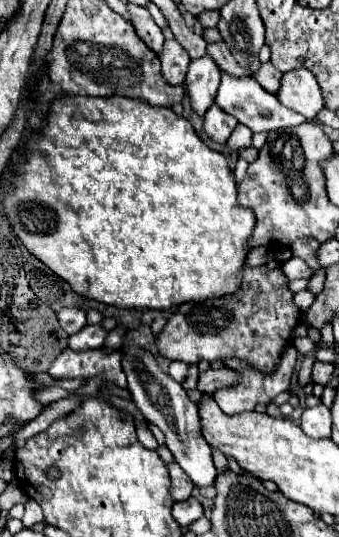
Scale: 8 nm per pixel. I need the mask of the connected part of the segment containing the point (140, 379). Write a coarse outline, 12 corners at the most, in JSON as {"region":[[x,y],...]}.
{"region":[[121,347],[129,391],[197,487],[215,481],[197,405],[151,351]]}

